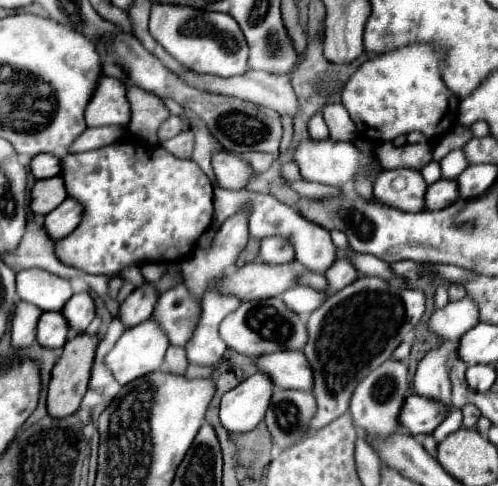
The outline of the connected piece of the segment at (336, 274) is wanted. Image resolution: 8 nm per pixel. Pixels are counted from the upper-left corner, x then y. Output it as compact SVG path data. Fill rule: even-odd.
M338 259L328 271L326 271L326 281L328 281L328 289L324 291L326 297L330 293L336 293L340 289L344 289L346 285L350 285L354 279L358 279L358 271L352 267L352 263L348 259Z

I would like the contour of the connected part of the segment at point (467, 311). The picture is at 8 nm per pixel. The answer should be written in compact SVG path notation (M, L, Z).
M466 295L460 301L450 301L446 307L438 309L430 321L428 327L442 339L458 339L468 329L478 325L478 305L476 301Z

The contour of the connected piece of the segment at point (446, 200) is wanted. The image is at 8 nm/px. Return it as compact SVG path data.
M440 179L426 191L426 209L442 209L460 199L458 183L450 179Z

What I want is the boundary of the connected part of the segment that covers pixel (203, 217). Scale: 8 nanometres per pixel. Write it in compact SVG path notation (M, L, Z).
M112 143L112 145L106 145L106 147L100 147L100 149L94 149L94 151L86 151L86 153L68 153L62 157L62 177L66 181L66 191L68 191L68 197L76 199L76 201L82 201L84 205L84 219L82 223L64 239L60 239L56 243L56 255L58 259L64 263L64 265L70 265L70 267L76 267L84 273L90 273L90 275L116 275L120 273L124 267L130 267L130 265L140 265L140 263L148 263L148 261L178 261L180 257L184 259L196 239L208 229L210 221L212 221L212 213L214 213L214 207L212 207L212 185L208 181L208 177L204 175L204 171L192 161L192 159L178 159L174 155L170 155L168 151L156 147L156 149L146 149L144 145L140 143Z

